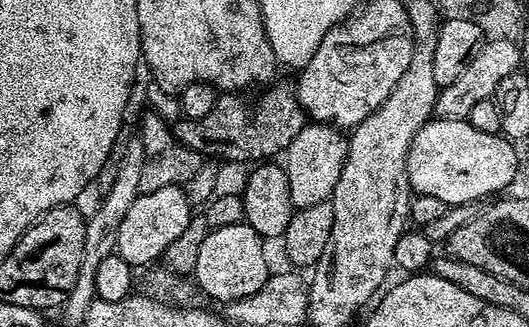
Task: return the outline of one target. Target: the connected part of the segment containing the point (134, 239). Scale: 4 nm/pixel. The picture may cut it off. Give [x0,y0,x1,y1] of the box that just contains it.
[115,185,193,267]

